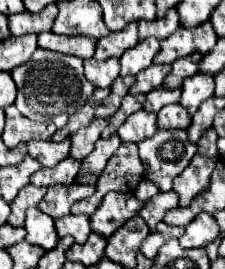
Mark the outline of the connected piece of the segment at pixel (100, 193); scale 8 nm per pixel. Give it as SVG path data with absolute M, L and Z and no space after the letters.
M121 143L121 147L111 155L105 171L101 173L97 181L97 189L91 197L77 201L71 207L71 213L95 213L97 205L109 191L119 191L119 193L133 193L139 181L143 179L143 165L137 155L137 145L135 143Z

